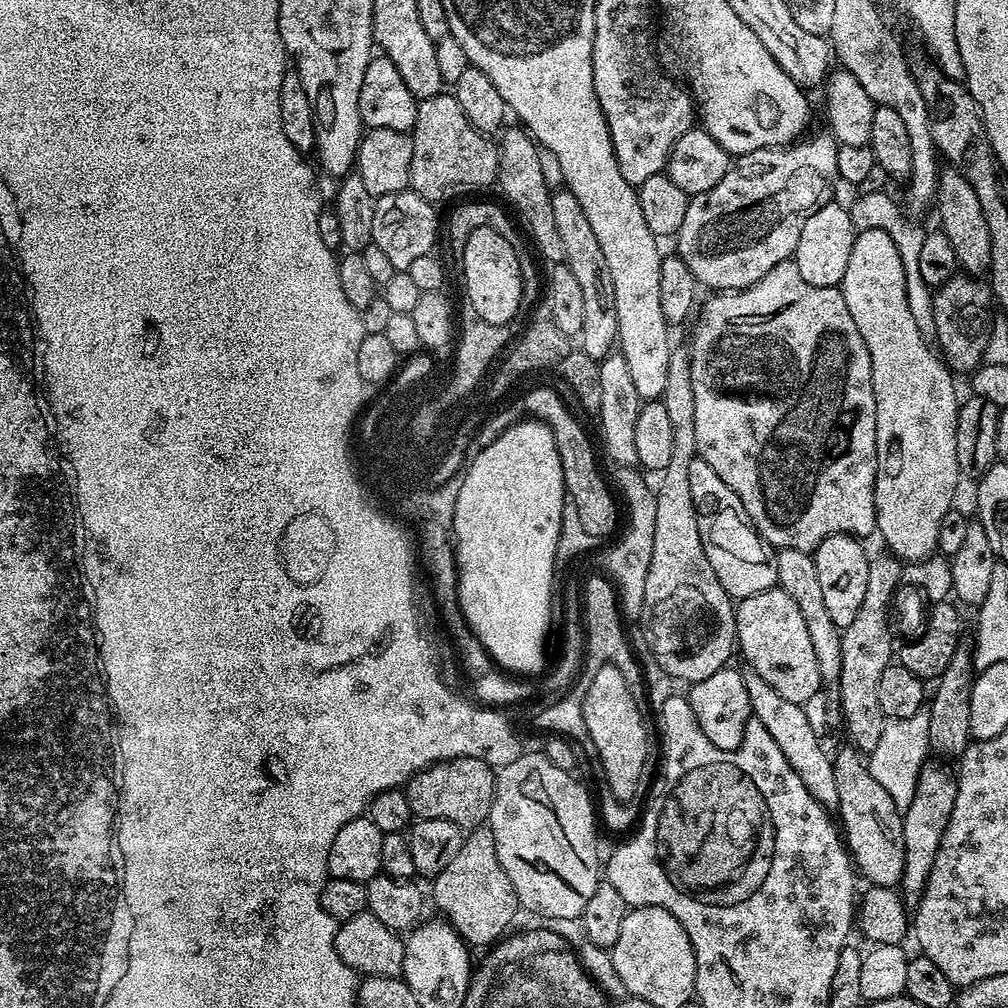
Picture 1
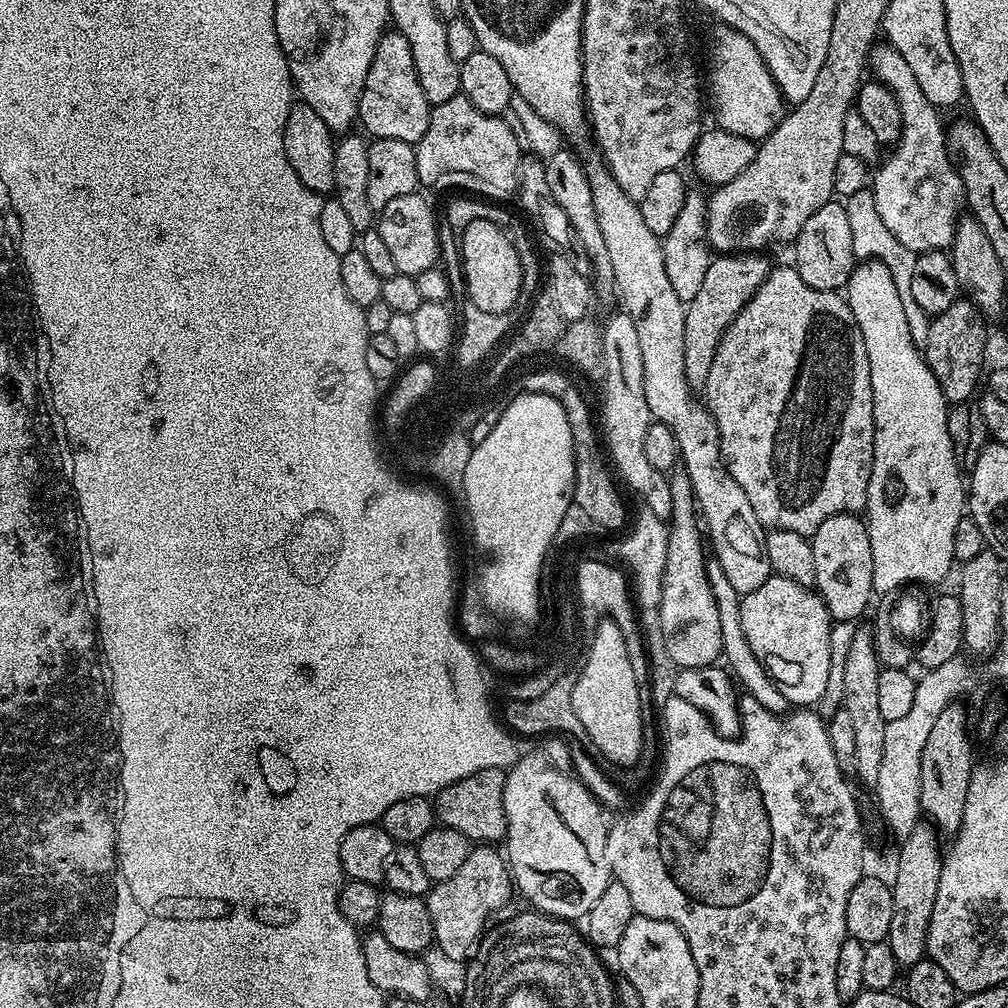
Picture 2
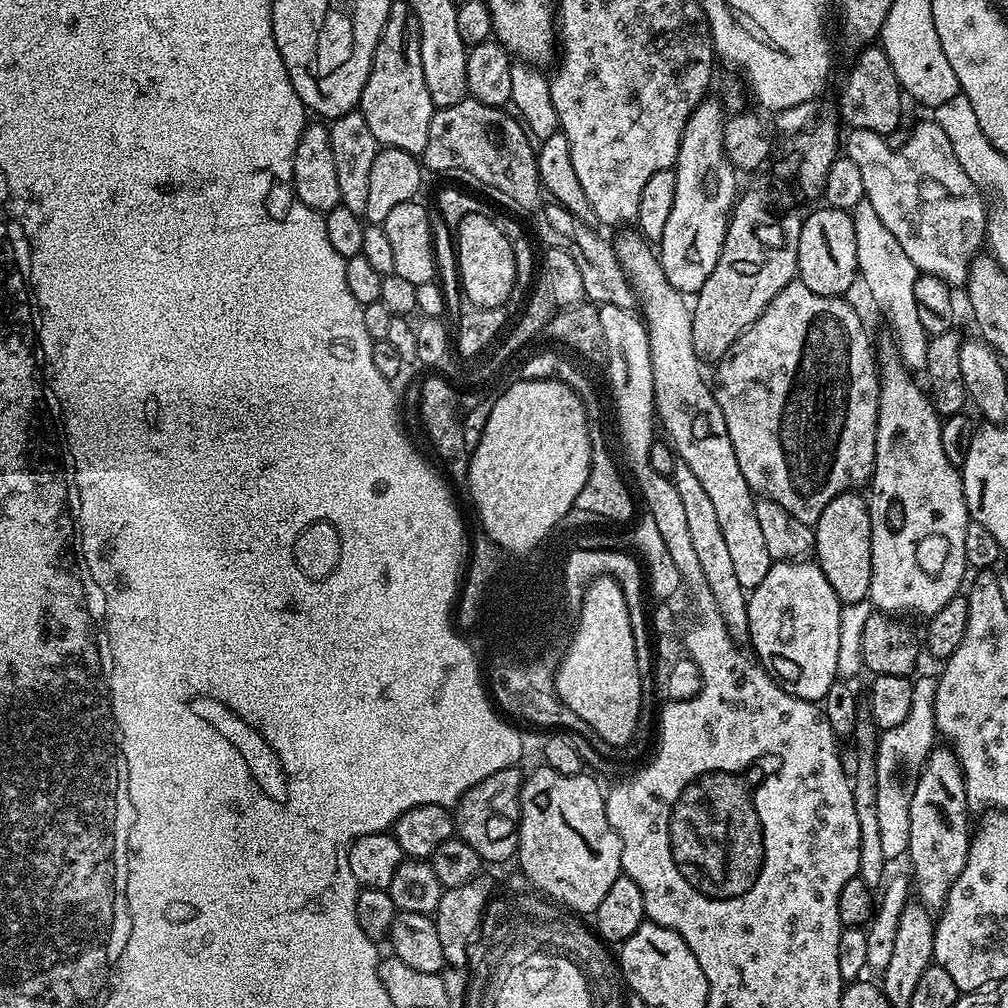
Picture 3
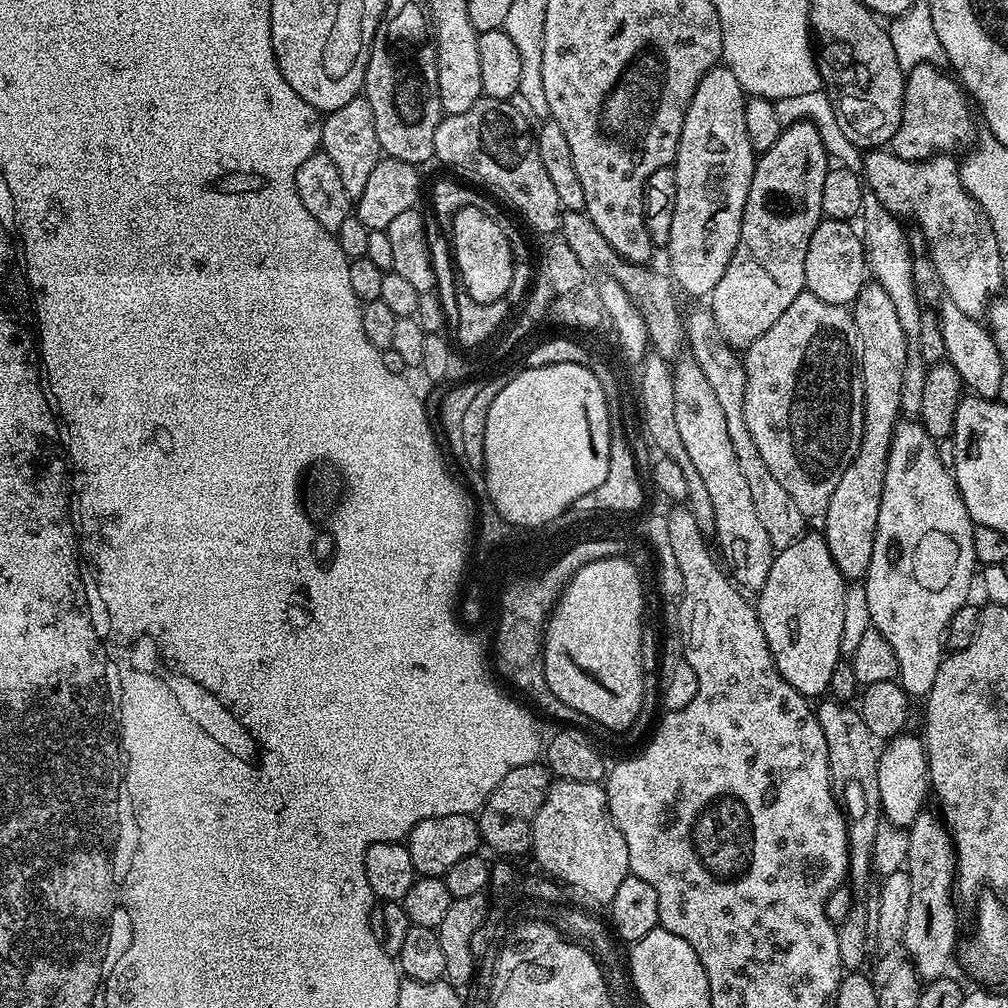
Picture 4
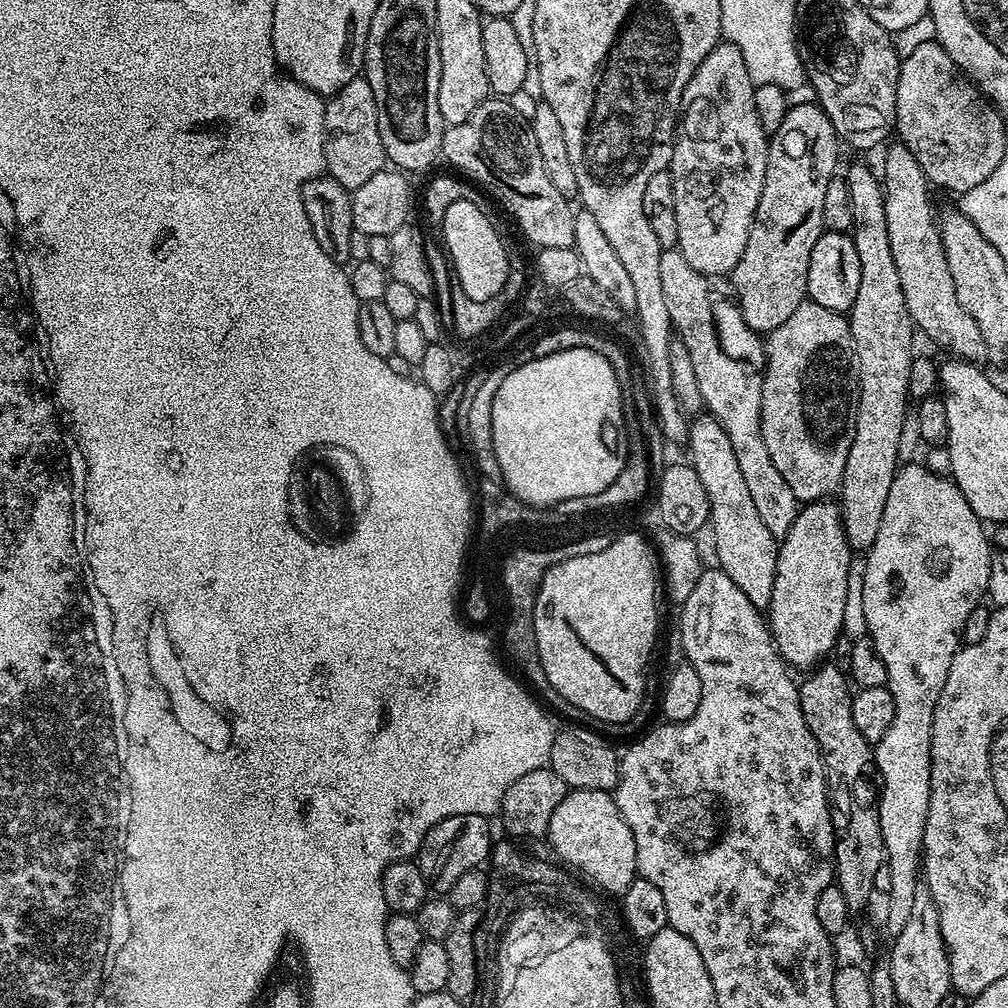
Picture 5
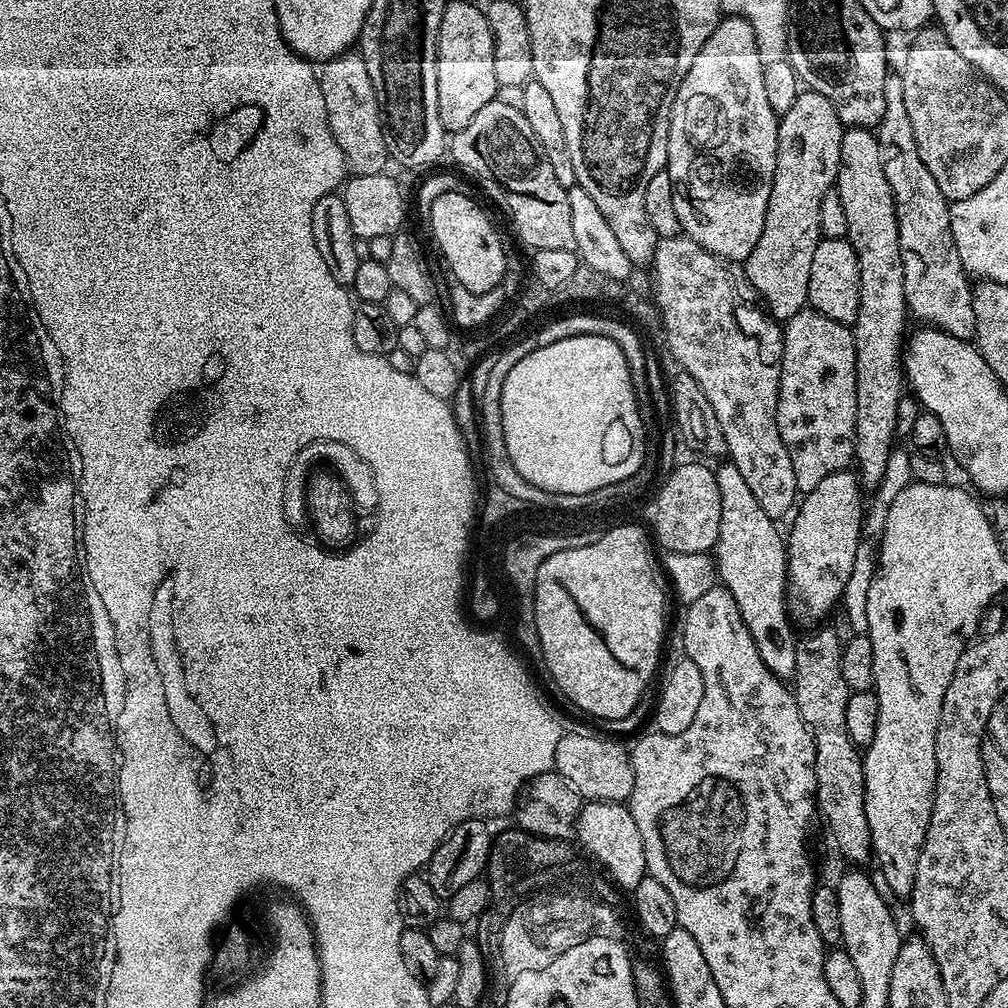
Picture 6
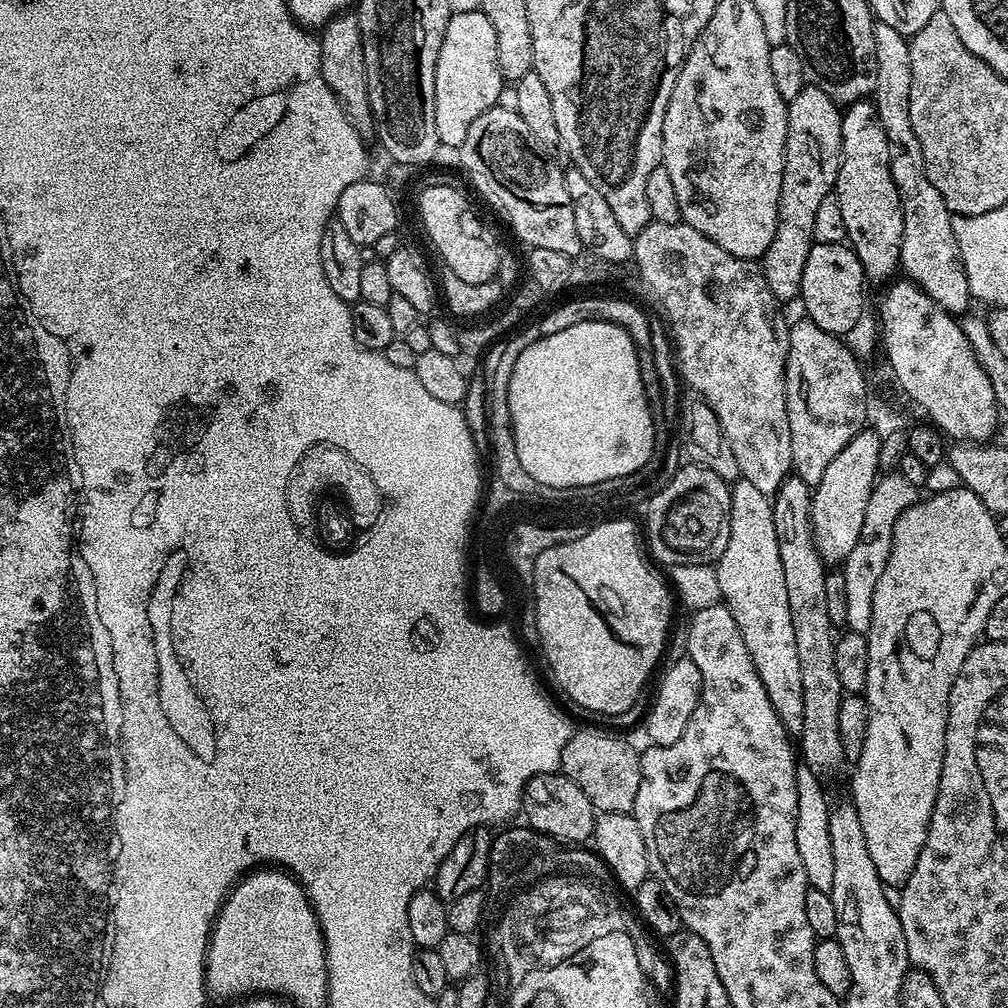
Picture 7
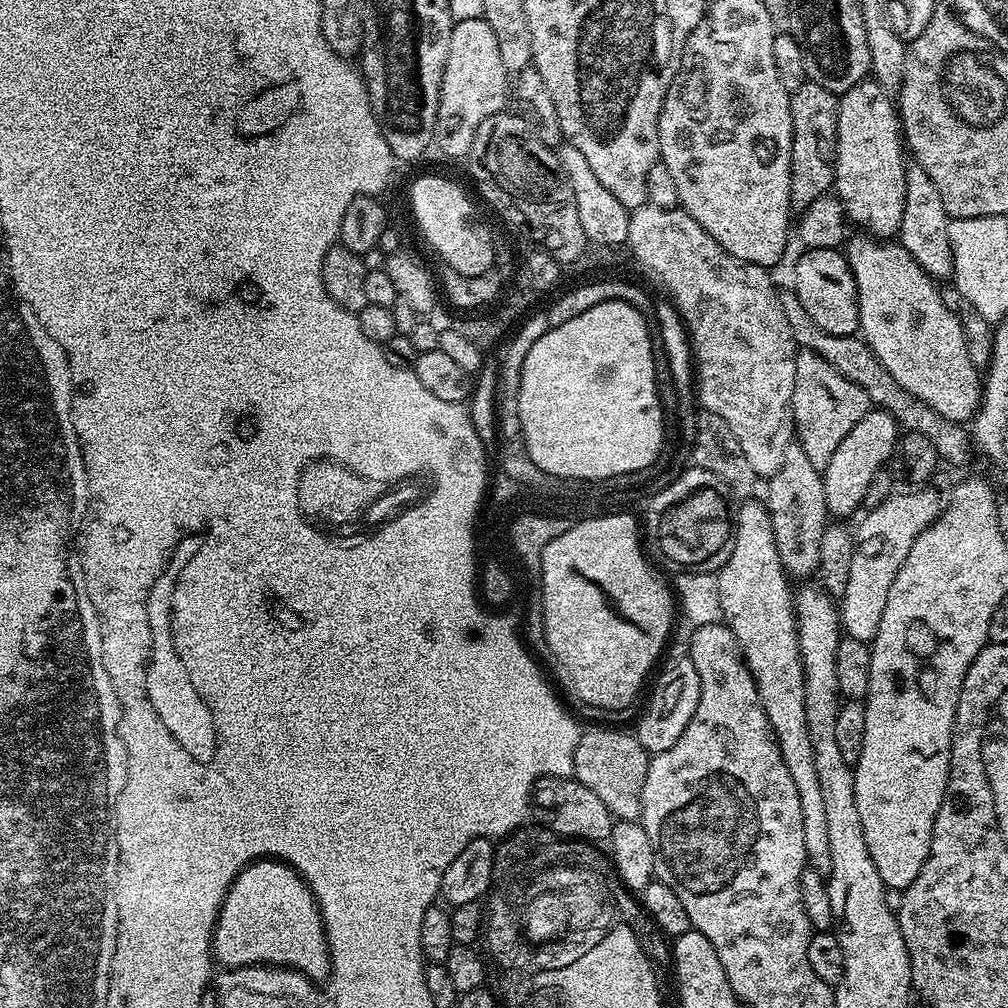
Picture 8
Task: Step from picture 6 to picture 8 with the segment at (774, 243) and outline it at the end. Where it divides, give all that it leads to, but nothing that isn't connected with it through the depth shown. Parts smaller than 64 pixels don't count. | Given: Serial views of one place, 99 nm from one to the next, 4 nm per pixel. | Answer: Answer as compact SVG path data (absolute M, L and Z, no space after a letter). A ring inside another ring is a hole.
M806 82L790 94L790 118L792 119L792 173L790 174L790 198L792 207L803 210L814 198L829 195L836 179L836 135L838 134L837 93L817 84Z

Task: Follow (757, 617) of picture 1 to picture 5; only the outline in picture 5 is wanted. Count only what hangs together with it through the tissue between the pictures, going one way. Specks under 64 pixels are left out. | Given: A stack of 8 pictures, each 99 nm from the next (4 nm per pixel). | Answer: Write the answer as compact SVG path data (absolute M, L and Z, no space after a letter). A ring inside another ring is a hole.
M828 498L805 503L794 518L794 526L790 526L788 533L779 541L774 590L770 594L770 602L766 609L766 623L772 630L772 641L780 651L785 664L793 669L815 669L835 646L835 640L842 633L844 626L842 614L846 610L848 565L853 559L854 550L849 546L844 533L839 503Z

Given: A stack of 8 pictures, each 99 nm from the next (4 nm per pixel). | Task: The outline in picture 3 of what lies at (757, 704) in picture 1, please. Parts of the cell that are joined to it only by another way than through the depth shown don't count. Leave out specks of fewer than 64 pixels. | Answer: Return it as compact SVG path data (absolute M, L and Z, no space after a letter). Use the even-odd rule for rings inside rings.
M678 462L672 471L671 477L675 482L675 489L681 497L686 517L686 526L690 533L694 554L698 554L698 562L702 566L704 578L703 587L708 588L716 603L716 612L724 618L724 625L732 631L737 641L748 640L748 592L738 582L734 574L734 565L730 554L726 550L726 538L722 535L722 526L714 510L711 499L707 497L702 482L691 473L690 466Z

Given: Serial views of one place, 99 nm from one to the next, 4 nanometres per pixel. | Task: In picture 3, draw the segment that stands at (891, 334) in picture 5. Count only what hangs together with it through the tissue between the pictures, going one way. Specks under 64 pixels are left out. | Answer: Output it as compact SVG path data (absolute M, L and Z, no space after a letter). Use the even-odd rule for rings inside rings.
M856 490L838 494L822 510L815 522L816 546L815 563L819 564L822 574L826 574L826 582L834 586L834 594L838 594L841 605L859 600L868 600L870 578L872 577L872 531L870 530L870 514L867 499Z

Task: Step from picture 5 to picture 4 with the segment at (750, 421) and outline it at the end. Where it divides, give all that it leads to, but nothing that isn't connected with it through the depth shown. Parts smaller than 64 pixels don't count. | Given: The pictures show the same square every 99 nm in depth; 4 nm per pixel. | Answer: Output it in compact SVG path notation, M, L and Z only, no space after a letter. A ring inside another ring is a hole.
M707 307L696 308L692 313L687 313L686 316L686 344L689 348L692 347L692 352L690 352L691 359L698 362L698 366L702 370L702 374L706 374L706 382L710 382L710 387L714 389L714 398L718 398L718 406L722 406L722 414L726 414L726 434L730 438L730 442L734 442L734 454L738 458L738 466L742 470L742 475L746 478L746 483L750 486L750 495L752 501L754 501L754 510L758 513L758 518L762 522L763 528L766 529L766 535L769 536L770 542L772 543L773 549L779 550L790 546L794 542L798 542L798 538L802 538L806 531L806 518L802 514L802 510L798 510L798 502L794 502L794 498L790 498L790 493L782 487L782 482L778 482L778 478L774 478L774 474L770 474L770 470L766 467L766 462L762 462L762 456L758 454L758 448L754 446L754 438L750 438L750 430L746 430L746 418L744 417L744 395L746 394L746 370L744 369L743 359L738 355L737 349L729 348L728 343L725 340L720 339L718 333L716 333L716 323L712 317L711 311Z

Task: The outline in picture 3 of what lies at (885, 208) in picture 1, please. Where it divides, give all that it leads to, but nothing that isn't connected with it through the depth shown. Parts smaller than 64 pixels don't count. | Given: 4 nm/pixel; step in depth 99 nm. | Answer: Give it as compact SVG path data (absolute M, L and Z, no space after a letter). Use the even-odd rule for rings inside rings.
M868 200L858 202L858 206L851 209L854 222L854 239L858 245L858 273L859 279L864 280L870 295L876 299L878 307L888 314L892 332L896 335L895 355L904 363L905 368L913 374L924 372L926 366L926 350L930 339L926 330L922 330L922 321L918 318L918 302L914 302L914 282L918 275L914 262L898 246L898 238L886 230L882 218L870 206Z

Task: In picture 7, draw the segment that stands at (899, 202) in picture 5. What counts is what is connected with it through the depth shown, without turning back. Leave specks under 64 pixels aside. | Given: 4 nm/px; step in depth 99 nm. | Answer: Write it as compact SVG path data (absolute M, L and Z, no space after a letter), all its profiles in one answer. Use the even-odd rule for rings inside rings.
M873 23L876 43L876 90L874 103L876 117L886 130L890 146L890 174L898 186L900 203L904 205L900 268L903 275L916 284L942 310L953 314L969 311L972 295L966 282L966 270L954 238L953 213L949 212L942 194L934 190L934 182L926 174L926 162L910 126L910 50L908 40L894 26Z

